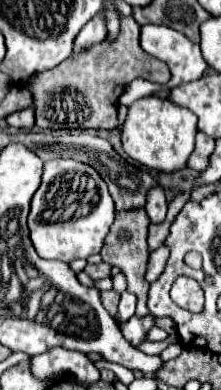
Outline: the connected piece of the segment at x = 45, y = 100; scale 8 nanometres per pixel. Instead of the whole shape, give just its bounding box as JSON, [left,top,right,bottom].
[25,16,147,128]

